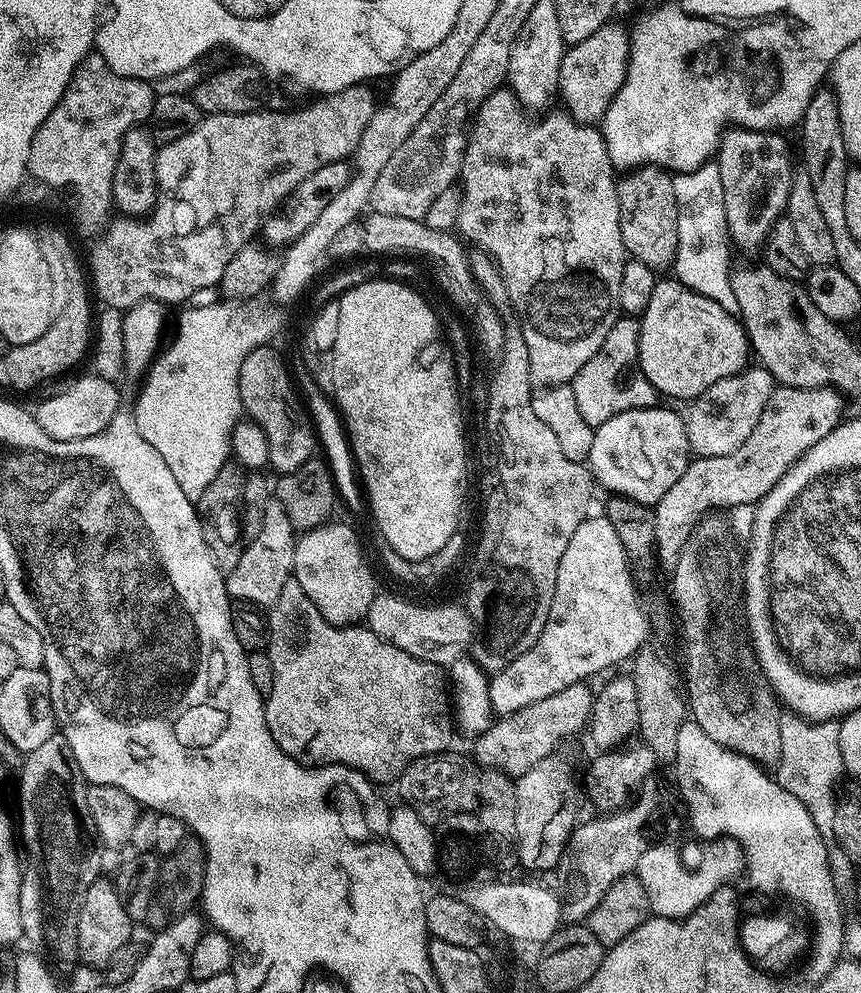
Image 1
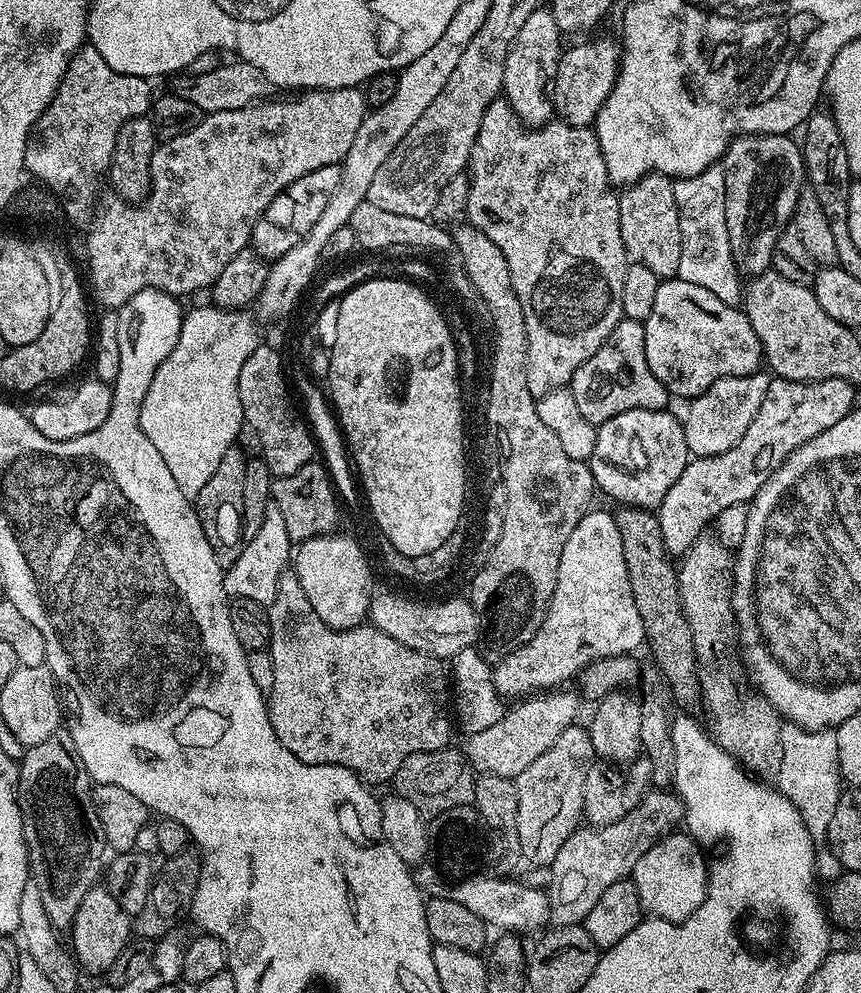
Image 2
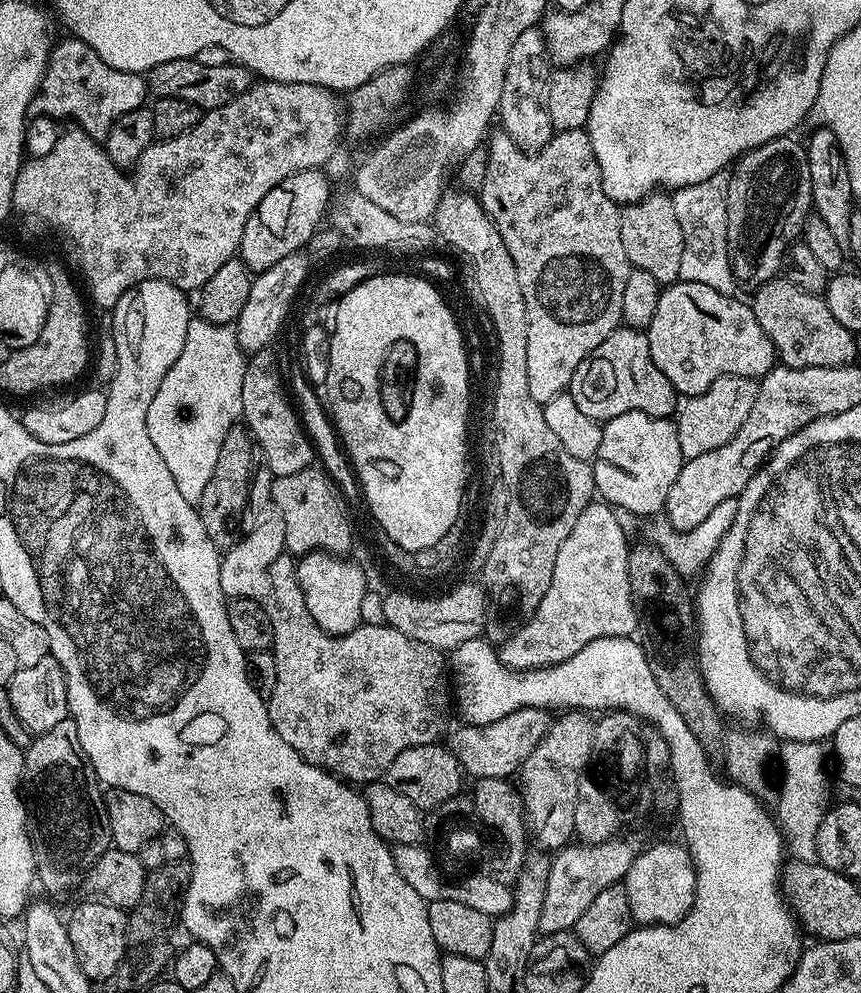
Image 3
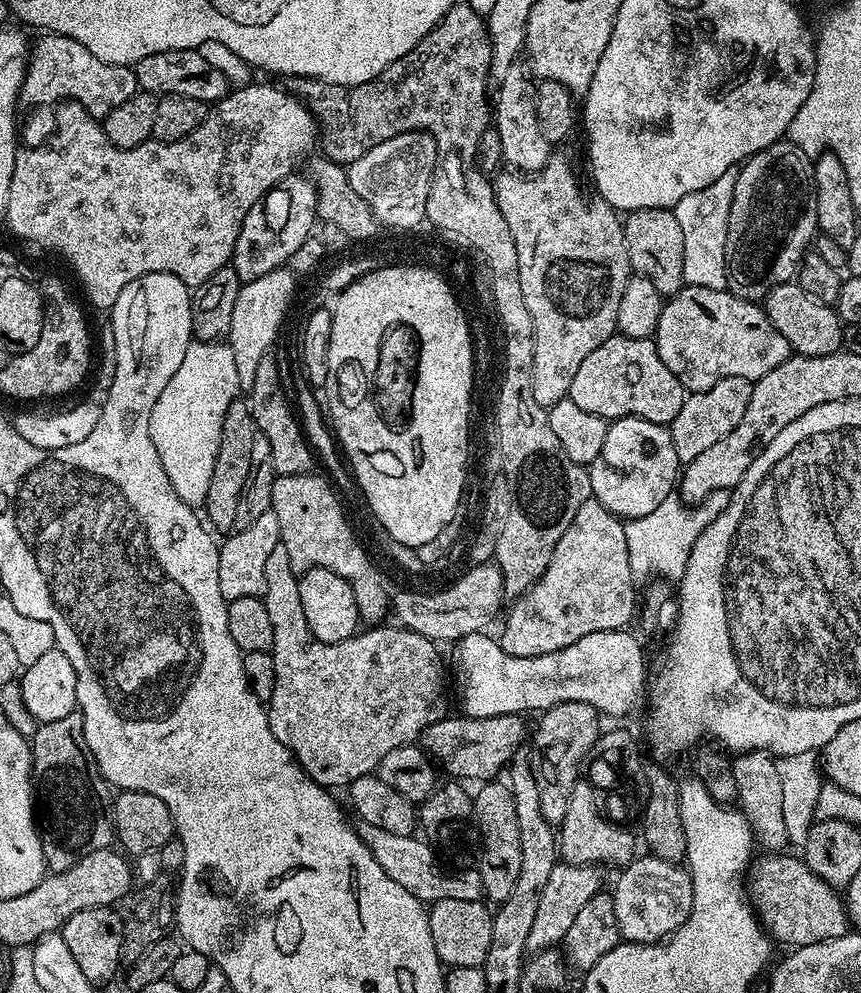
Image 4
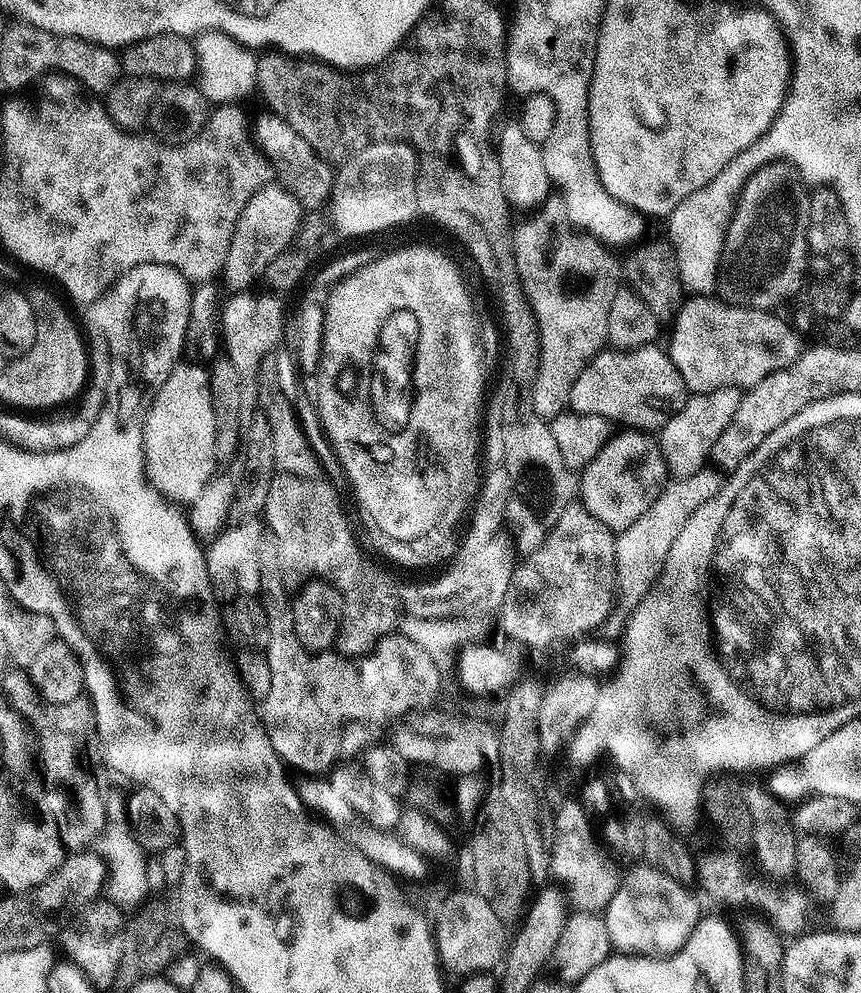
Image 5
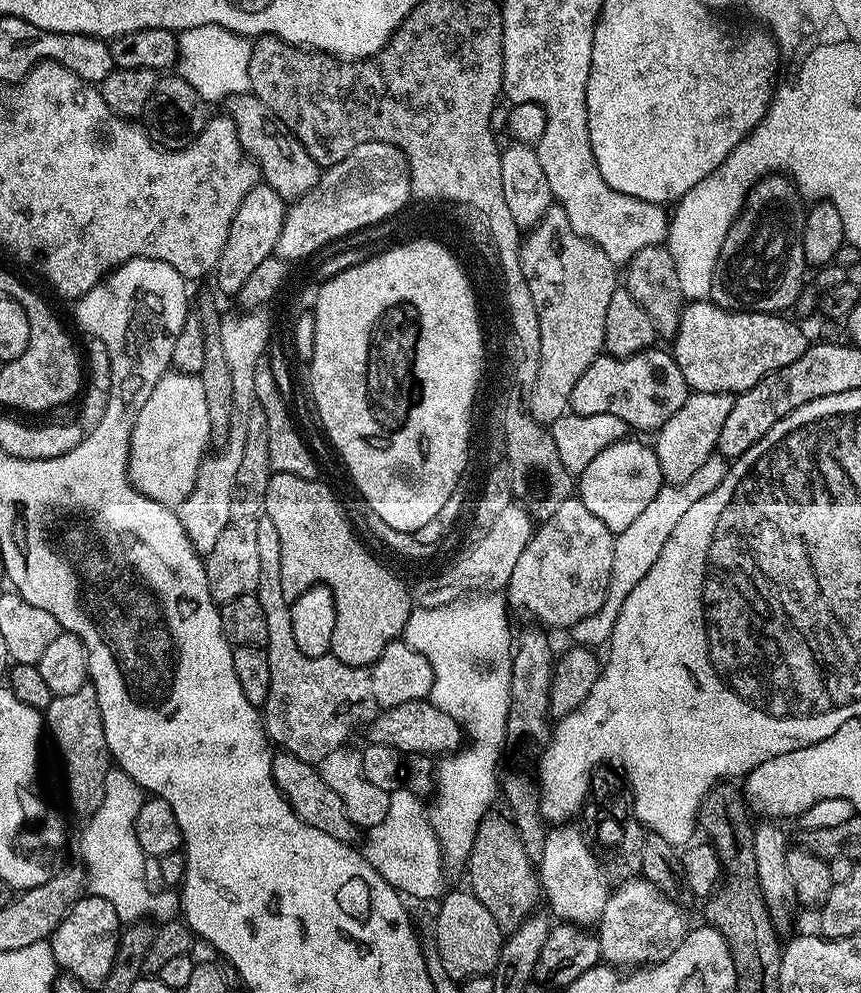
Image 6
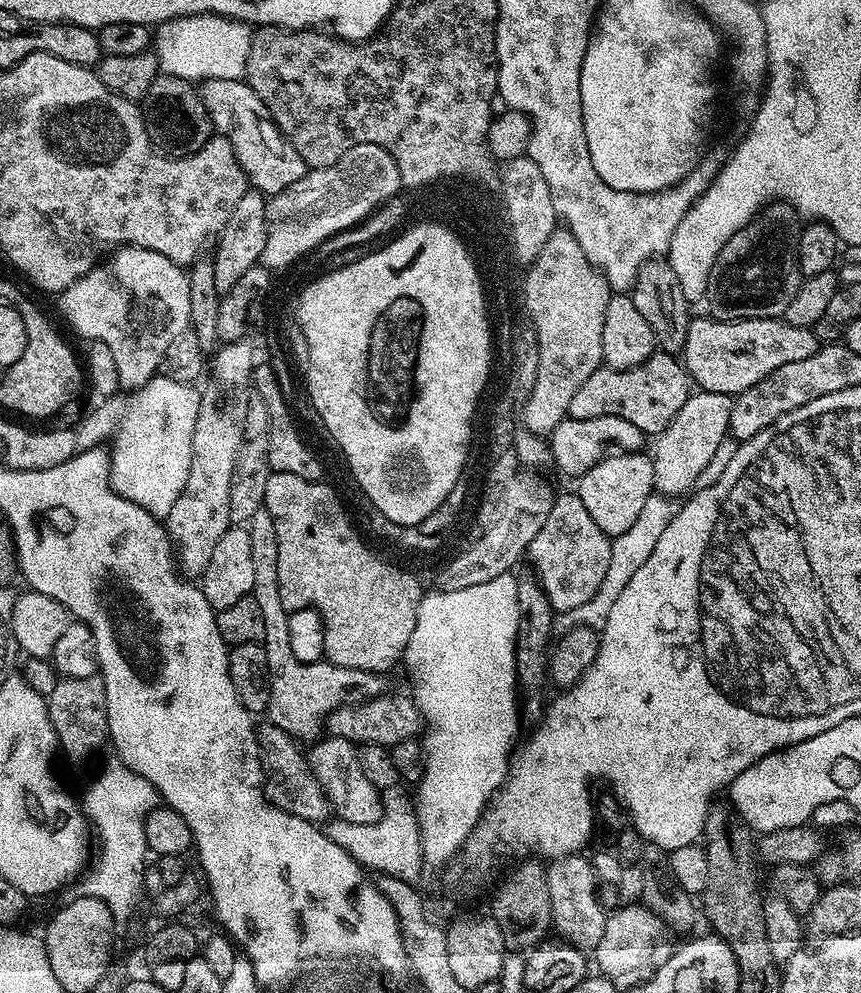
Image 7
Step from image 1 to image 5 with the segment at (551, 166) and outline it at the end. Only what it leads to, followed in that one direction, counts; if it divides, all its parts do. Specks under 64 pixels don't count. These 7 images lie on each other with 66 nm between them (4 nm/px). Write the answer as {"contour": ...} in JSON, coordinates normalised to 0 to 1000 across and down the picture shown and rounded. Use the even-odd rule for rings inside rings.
{"contour":[[[623,213],[614,222],[609,222],[605,226],[603,223],[595,235],[595,251],[599,257],[604,286],[609,289],[609,294],[623,317],[627,337],[625,365],[627,377],[623,385],[623,409],[626,411],[626,416],[639,415],[642,419],[661,410],[662,393],[671,377],[689,359],[703,349],[708,324],[708,307],[713,304],[713,296],[718,296],[718,292],[722,289],[721,259],[715,259],[710,254],[712,251],[698,239],[655,226],[646,226],[640,230],[639,227],[632,226],[631,216]]]}

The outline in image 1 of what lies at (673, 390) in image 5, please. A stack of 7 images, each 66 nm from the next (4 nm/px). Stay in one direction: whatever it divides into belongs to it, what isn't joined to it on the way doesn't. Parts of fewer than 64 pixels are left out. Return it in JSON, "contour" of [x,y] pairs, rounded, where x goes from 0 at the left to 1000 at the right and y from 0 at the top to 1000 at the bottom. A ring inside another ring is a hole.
{"contour":[[[721,320],[708,328],[704,336],[704,344],[695,348],[695,356],[671,373],[671,377],[662,384],[667,393],[667,402],[671,405],[671,413],[688,431],[713,421],[718,417],[727,417],[742,411],[760,411],[764,407],[762,390],[753,384],[750,377],[743,372],[741,361],[741,340],[743,324],[739,320]]]}

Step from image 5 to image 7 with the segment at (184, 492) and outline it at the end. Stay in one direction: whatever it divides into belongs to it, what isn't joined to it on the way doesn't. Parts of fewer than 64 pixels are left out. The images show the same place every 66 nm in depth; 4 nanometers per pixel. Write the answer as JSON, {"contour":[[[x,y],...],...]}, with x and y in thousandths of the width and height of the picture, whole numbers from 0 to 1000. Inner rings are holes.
{"contour":[[[188,378],[178,379],[170,389],[157,392],[153,399],[143,407],[139,401],[125,401],[108,419],[98,423],[98,428],[91,431],[91,447],[94,452],[113,450],[129,435],[135,435],[128,450],[128,478],[130,491],[142,502],[165,510],[182,522],[194,522],[202,506],[207,506],[207,497],[216,489],[216,481],[221,481],[221,457],[225,445],[225,425],[230,425],[232,412],[231,394],[222,387],[202,385]]]}

